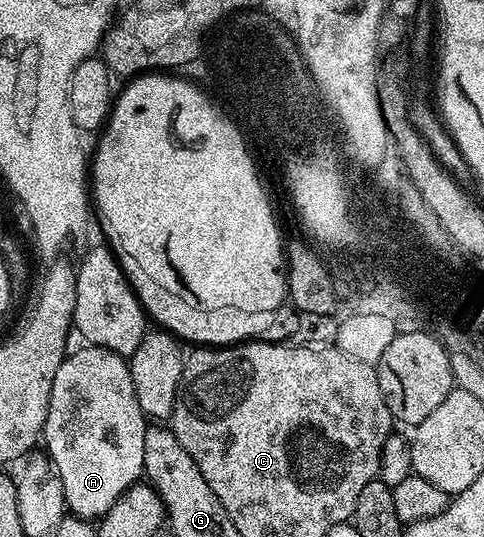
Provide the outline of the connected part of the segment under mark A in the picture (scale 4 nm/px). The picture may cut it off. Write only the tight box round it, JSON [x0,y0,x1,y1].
[42,344,148,520]

